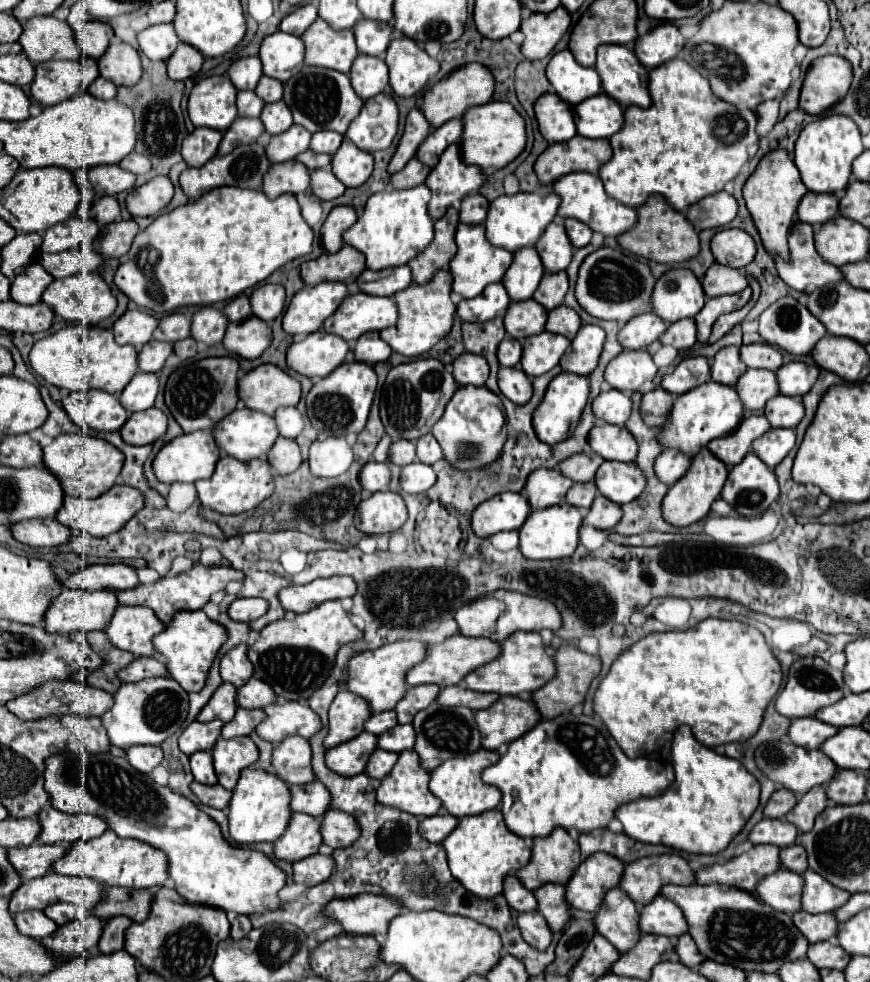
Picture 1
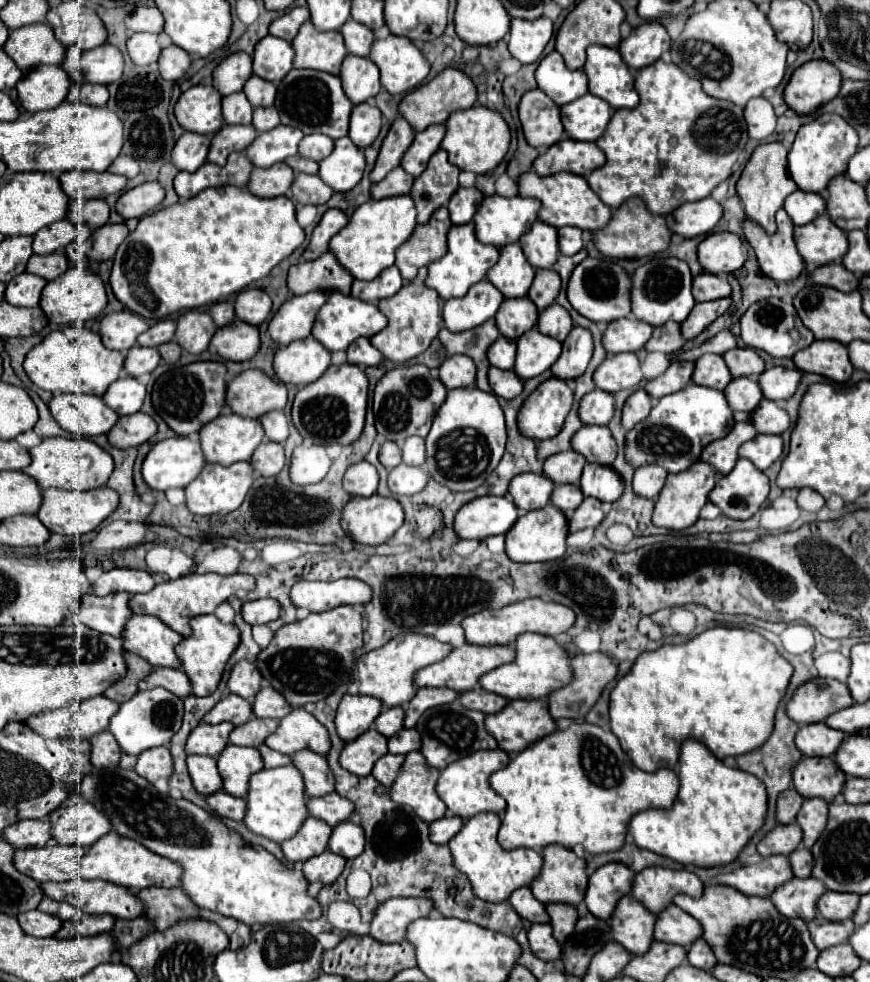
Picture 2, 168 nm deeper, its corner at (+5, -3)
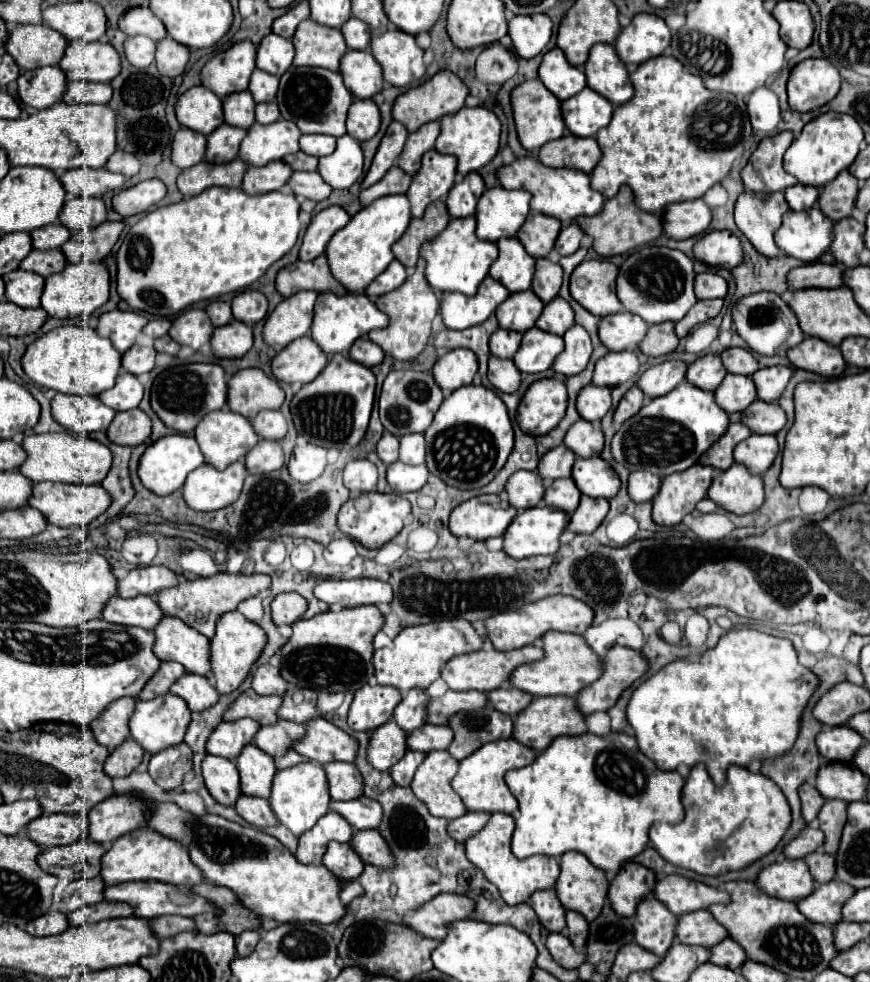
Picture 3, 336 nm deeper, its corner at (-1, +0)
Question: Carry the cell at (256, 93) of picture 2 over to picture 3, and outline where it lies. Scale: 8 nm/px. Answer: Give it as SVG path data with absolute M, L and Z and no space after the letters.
M263 70L253 72L251 82L249 82L249 92L253 94L255 102L271 102L271 100L275 100L277 88L279 88L279 78L277 76L273 76L269 72L263 72Z

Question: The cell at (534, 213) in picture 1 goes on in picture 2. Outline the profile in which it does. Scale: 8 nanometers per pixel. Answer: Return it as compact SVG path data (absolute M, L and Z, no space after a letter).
M483 197L475 215L475 237L495 247L517 243L537 219L541 203L533 197Z

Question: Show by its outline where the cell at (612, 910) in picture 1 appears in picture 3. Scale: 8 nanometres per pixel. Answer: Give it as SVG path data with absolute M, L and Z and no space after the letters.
M647 896L639 902L637 912L633 916L635 928L635 942L645 950L653 952L655 956L663 958L673 944L675 938L675 924L677 916L671 914L665 904Z

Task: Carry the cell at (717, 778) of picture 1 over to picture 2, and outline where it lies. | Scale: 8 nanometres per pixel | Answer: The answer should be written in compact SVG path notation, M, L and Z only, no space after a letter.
M687 739L679 757L681 789L675 805L667 809L647 809L633 815L629 835L647 851L669 857L681 865L717 867L737 859L741 849L763 827L767 817L765 785L741 771L723 765L705 745Z

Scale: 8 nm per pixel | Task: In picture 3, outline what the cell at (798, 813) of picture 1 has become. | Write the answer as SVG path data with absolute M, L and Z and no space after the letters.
M825 800L823 808L819 810L817 820L819 820L819 828L825 834L823 848L827 854L835 854L835 850L837 850L843 824L847 820L845 808L847 808L847 802L843 802L843 800Z

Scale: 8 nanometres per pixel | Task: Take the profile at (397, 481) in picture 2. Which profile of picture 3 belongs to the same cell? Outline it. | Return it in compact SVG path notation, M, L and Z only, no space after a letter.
M395 462L387 468L387 482L397 494L421 490L427 478L429 478L429 472L425 466L409 466L403 462Z

